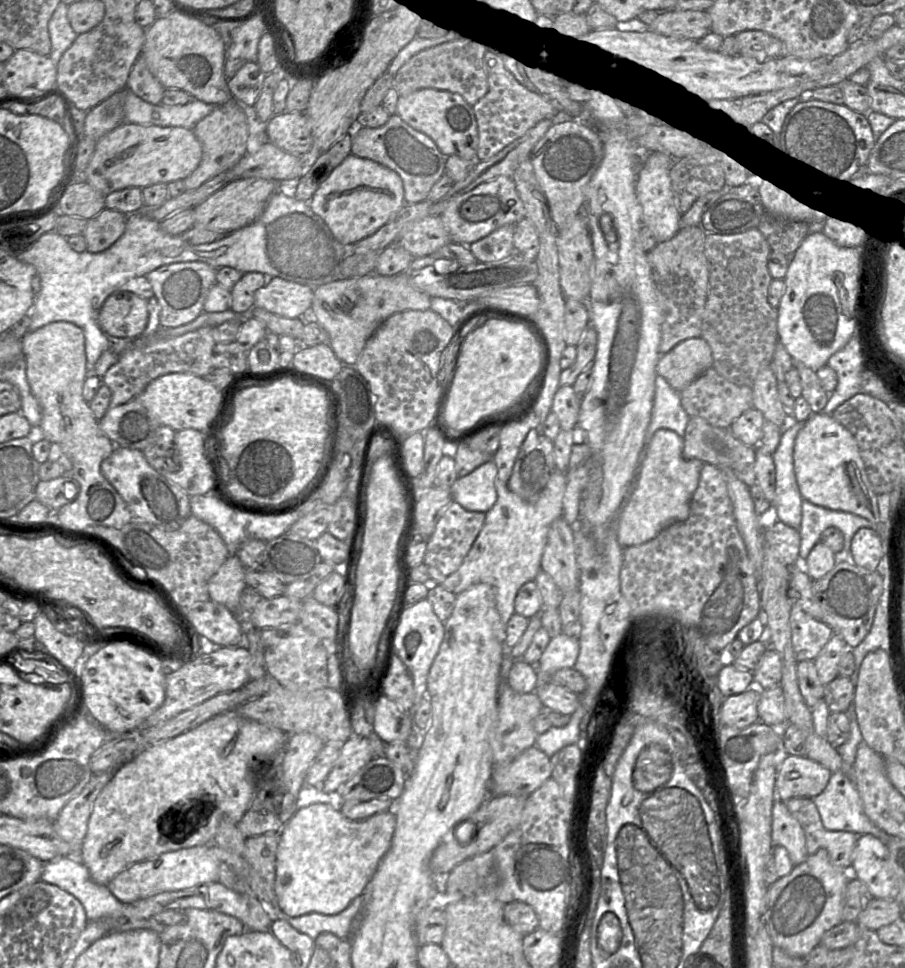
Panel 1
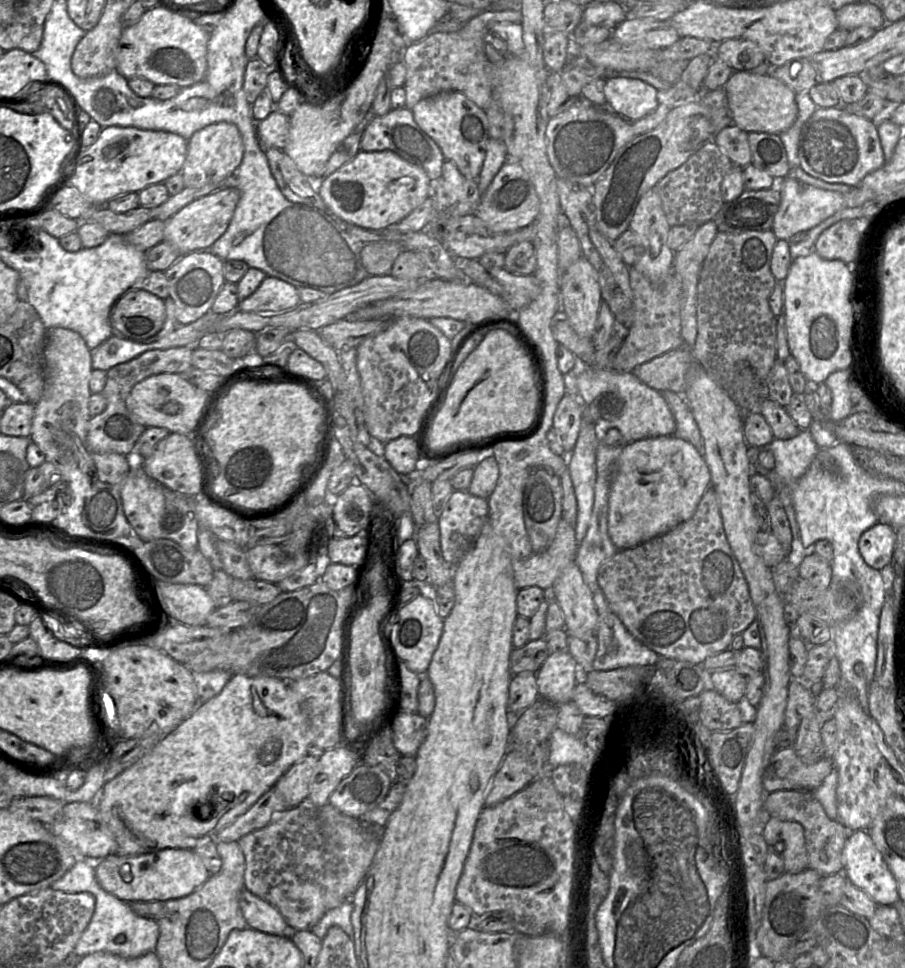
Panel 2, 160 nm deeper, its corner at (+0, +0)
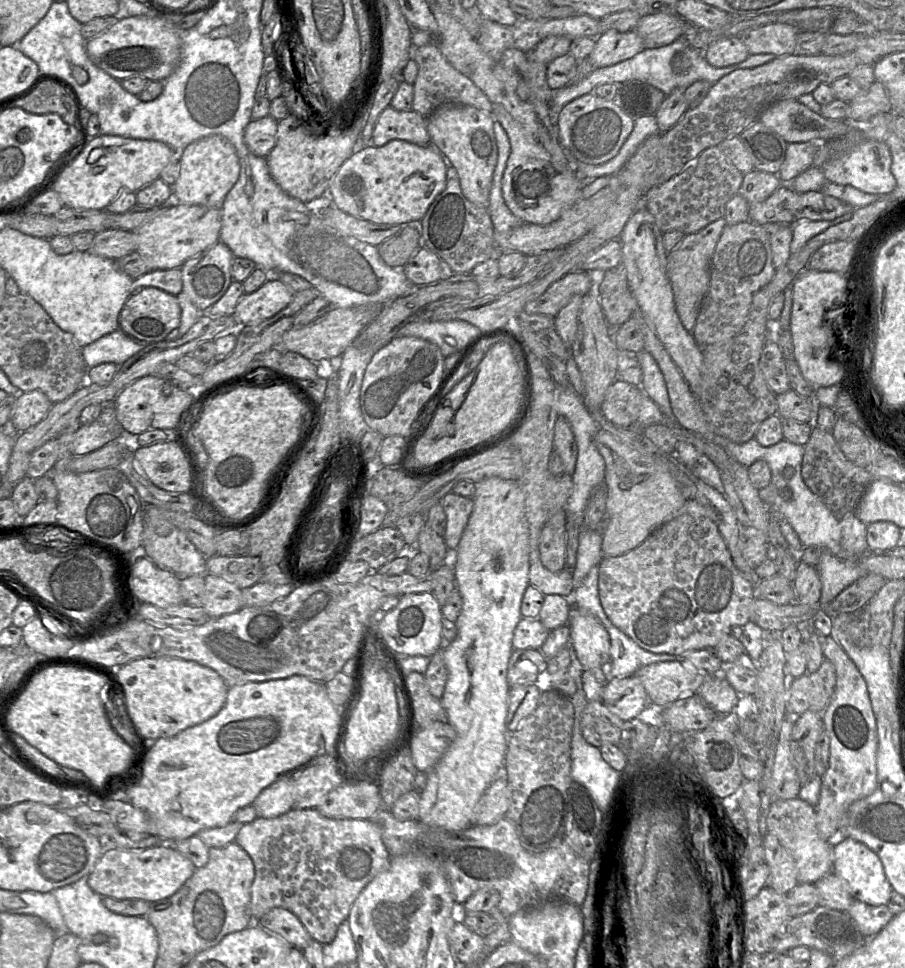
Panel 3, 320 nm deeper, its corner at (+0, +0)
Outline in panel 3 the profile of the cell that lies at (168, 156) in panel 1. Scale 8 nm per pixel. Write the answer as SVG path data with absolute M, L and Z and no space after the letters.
M101 134L91 138L84 151L62 171L54 183L53 191L59 194L64 206L75 209L106 210L122 192L137 192L160 178L163 169L176 158L177 153L161 141Z

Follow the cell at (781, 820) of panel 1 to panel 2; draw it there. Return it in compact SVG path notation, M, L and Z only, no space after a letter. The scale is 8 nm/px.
M771 817L762 836L769 848L783 859L784 873L797 874L808 868L804 829L801 824Z

